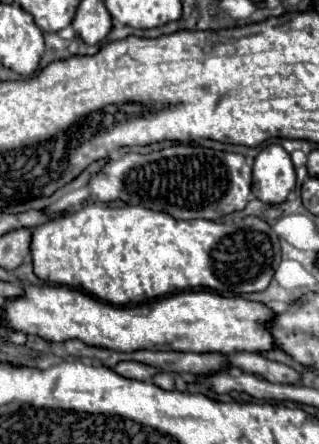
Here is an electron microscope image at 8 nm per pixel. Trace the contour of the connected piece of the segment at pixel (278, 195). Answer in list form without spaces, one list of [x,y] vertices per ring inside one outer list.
[[[269,144],[253,164],[251,192],[265,204],[283,204],[295,188],[295,166],[279,144]]]

